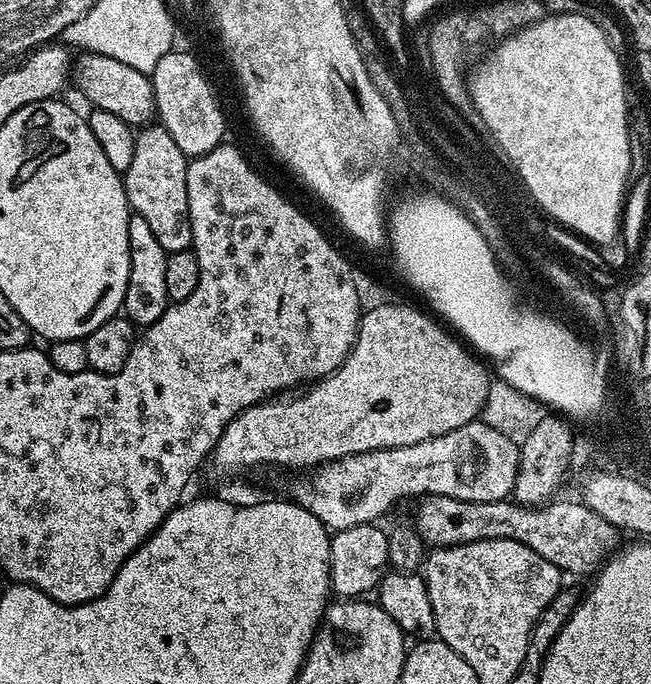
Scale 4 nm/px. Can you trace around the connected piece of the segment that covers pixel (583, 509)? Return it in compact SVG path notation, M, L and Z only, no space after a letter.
M427 495L417 503L420 505L416 508L414 527L420 539L428 546L449 548L455 544L469 544L475 540L517 540L530 546L534 554L546 558L546 562L558 566L561 573L568 575L569 572L572 576L584 576L587 572L595 573L613 551L611 548L616 544L618 529L610 522L606 522L602 514L594 514L594 510L587 508L579 499L560 499L556 498L543 506L536 507L521 506L511 499L498 502L466 502L458 498Z

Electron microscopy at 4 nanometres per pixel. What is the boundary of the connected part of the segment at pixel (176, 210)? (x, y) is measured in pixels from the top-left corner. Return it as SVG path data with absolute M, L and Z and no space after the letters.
M161 124L145 125L136 135L134 159L123 173L128 205L135 215L146 220L165 252L186 252L192 247L192 231L186 198L186 170L189 157L178 150Z

